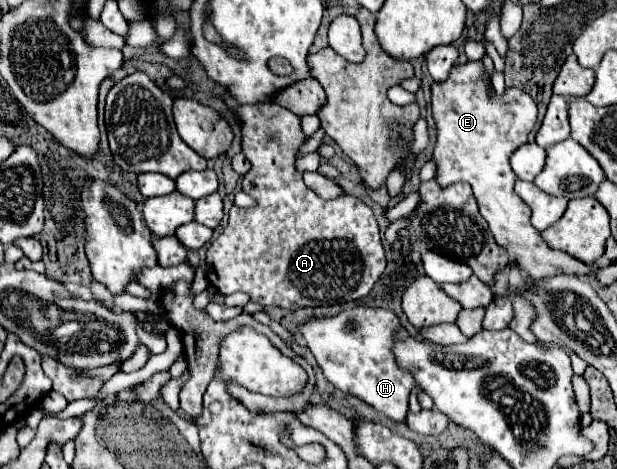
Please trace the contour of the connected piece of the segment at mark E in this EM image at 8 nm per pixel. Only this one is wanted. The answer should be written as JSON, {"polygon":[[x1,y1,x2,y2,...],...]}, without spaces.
{"polygon":[[468,61,452,67,450,77,444,83,432,85,432,115,438,129,432,153,432,159,438,163,436,181,442,187,452,185,454,181,468,181,472,185,482,217,488,221,496,243,506,249,510,259,508,265,494,275,494,283,488,283,488,287,494,297,510,297,514,311,510,329,524,341,536,343,536,337,530,331,530,325,536,319,536,307,532,307,532,301,520,291,510,291,508,273,512,265,522,269,532,281,560,275,560,271,568,271,576,277,590,277,594,273,590,265,584,265,568,253,550,249,548,243,544,243,540,231,536,231,530,223,528,205,514,191,516,175,510,167,510,155,526,143,532,127,536,125,536,101,514,87,508,87,502,95,498,95,492,91,492,83,488,81,482,61]]}

